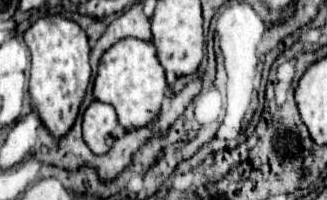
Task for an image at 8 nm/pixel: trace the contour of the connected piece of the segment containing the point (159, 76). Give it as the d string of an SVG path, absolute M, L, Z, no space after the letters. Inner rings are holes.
M122 39L102 55L98 77L94 81L94 97L102 103L114 105L118 113L118 121L124 129L144 127L156 119L162 109L162 101L168 89L166 71L158 61L154 43L146 43L140 39Z

